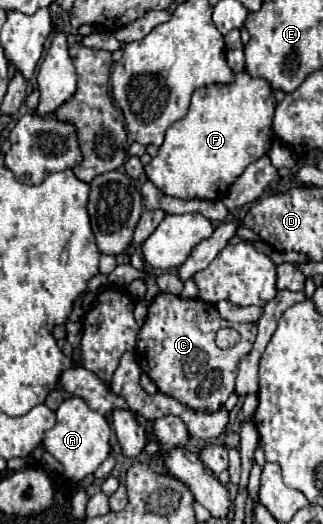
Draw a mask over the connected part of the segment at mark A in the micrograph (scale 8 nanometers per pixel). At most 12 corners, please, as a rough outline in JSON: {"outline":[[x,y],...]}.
{"outline":[[67,397],[43,445],[81,481],[109,457],[111,427]]}

